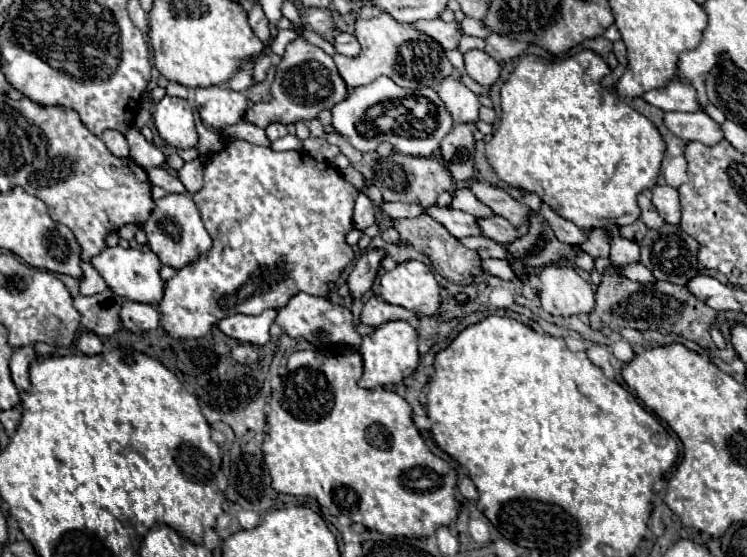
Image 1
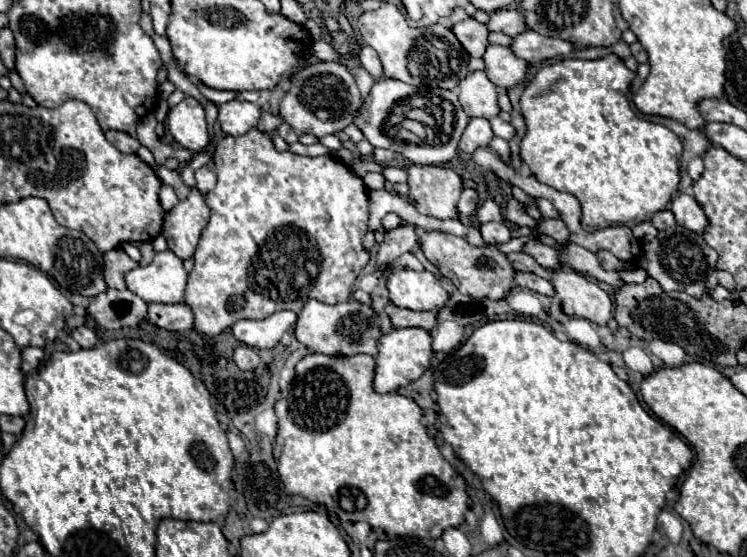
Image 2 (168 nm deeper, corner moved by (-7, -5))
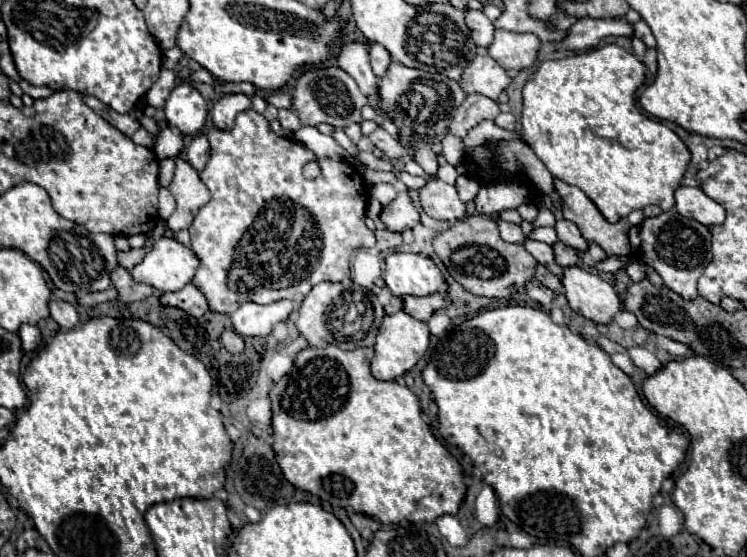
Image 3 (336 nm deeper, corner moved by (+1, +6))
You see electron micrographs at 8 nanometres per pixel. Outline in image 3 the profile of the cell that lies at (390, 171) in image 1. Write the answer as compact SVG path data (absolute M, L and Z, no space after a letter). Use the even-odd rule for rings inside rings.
M429 179L423 189L419 189L419 199L423 209L439 221L459 223L463 217L467 217L467 207L459 199L453 185L443 183L441 179Z

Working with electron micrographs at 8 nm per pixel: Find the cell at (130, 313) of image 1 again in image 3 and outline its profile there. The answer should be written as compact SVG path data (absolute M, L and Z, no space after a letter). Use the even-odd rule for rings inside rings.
M189 283L187 287L183 287L181 291L175 291L175 293L163 293L161 295L161 303L163 305L173 305L173 307L179 307L183 311L187 311L189 315L193 317L201 317L209 311L209 305L207 305L207 297L203 297L203 293L199 293L199 289Z

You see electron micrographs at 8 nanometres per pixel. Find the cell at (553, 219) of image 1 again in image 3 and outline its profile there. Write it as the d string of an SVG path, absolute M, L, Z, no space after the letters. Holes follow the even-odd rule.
M499 181L483 185L475 197L475 211L479 215L501 215L505 209L517 209L529 197L529 189L519 183Z

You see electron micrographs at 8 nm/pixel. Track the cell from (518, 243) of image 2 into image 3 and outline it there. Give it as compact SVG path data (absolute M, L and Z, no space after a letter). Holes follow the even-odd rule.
M537 227L529 237L537 239L537 241L543 241L543 243L549 243L549 245L555 245L559 241L557 231L553 227Z

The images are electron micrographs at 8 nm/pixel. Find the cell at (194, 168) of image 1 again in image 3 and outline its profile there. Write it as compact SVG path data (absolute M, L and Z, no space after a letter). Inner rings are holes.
M199 133L199 135L195 135L195 137L191 139L191 143L189 143L187 149L185 149L185 159L187 159L197 171L201 171L201 169L207 165L207 161L209 161L209 141L207 141L205 133Z

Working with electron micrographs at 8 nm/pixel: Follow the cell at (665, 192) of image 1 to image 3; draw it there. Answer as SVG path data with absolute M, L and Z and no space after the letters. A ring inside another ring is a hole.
M679 187L675 193L675 209L683 217L691 217L707 227L721 225L725 221L725 209L711 197L707 197L699 187Z

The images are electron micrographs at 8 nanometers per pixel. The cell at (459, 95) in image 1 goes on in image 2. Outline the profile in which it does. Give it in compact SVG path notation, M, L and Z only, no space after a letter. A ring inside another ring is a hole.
M473 72L469 74L467 78L463 78L459 84L457 84L457 96L459 96L459 102L463 106L463 110L467 112L469 118L493 118L499 114L499 106L497 106L497 92L495 92L495 84L489 82L489 78L485 76L485 72Z

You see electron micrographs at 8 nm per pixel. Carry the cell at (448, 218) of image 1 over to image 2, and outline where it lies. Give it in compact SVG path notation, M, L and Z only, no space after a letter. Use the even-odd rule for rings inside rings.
M487 222L487 224L481 224L479 226L479 232L483 236L483 240L487 244L501 244L501 242L507 242L511 240L511 232L505 224L501 222Z

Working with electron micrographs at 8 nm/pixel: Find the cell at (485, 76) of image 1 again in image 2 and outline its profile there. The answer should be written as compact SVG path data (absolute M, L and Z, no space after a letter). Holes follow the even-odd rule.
M489 46L483 54L487 78L501 88L511 88L525 80L527 62L517 58L509 46Z

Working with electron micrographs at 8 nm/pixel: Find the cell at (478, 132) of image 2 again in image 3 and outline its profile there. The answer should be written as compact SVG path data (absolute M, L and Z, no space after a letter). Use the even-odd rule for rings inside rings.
M471 93L465 97L461 107L455 109L453 121L449 125L449 131L457 137L465 137L469 129L473 129L483 119L495 119L499 115L497 101L483 97L479 93Z

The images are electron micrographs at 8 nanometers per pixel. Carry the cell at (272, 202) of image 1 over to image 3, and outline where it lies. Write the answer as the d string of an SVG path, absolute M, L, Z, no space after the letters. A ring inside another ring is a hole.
M253 109L239 113L231 131L207 131L207 139L211 145L211 159L199 175L211 191L211 201L199 209L189 233L191 247L201 259L193 283L209 299L211 311L233 313L245 301L261 305L279 299L303 301L311 287L321 281L345 281L353 251L375 245L375 235L365 225L365 181L353 165L319 159L321 175L305 179L303 165L313 161L313 153L293 139L275 135L267 119ZM259 217L261 227L255 223Z

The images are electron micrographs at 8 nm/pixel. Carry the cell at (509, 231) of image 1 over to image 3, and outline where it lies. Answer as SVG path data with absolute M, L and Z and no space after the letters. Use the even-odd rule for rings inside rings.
M561 241L557 245L553 245L555 249L555 261L561 265L561 267L573 267L573 265L581 265L581 257L577 255L575 249L563 245Z

